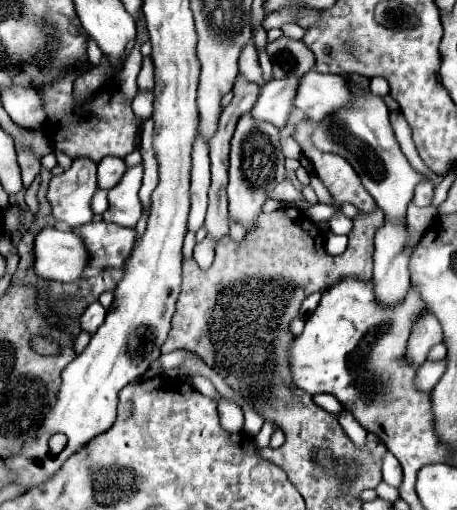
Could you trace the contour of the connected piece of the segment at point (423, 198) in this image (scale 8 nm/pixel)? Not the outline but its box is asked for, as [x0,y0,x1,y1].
[413,180,433,206]

